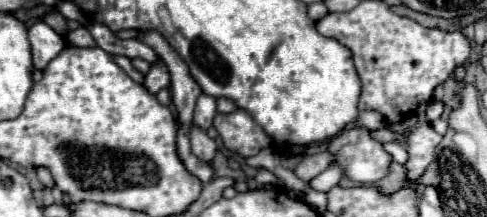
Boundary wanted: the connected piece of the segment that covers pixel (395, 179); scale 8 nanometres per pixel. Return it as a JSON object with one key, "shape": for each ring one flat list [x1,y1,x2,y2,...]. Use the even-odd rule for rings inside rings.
{"shape":[[394,156,392,164,390,164,390,172,388,172,388,176,382,180,382,188,396,188,396,190,398,190,398,188,402,188,406,168,404,168,402,164,398,164,396,160,398,160,398,158]]}

